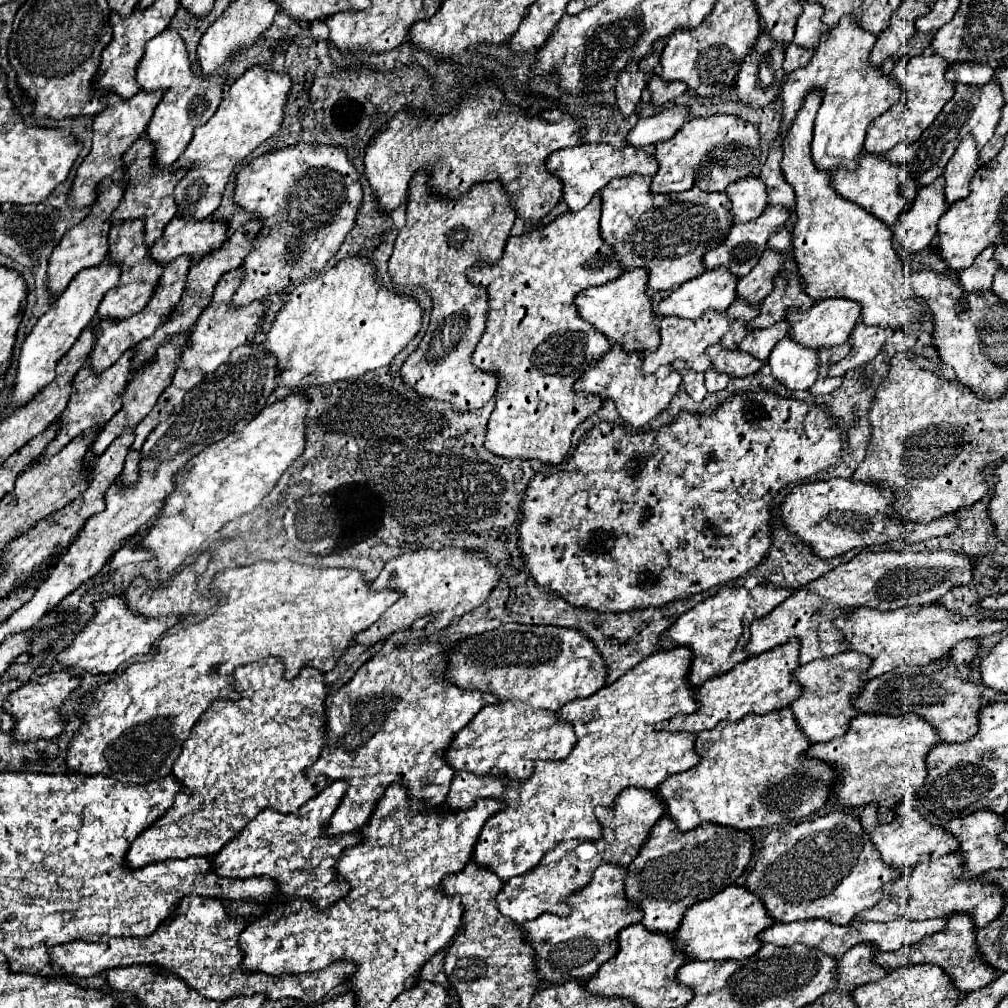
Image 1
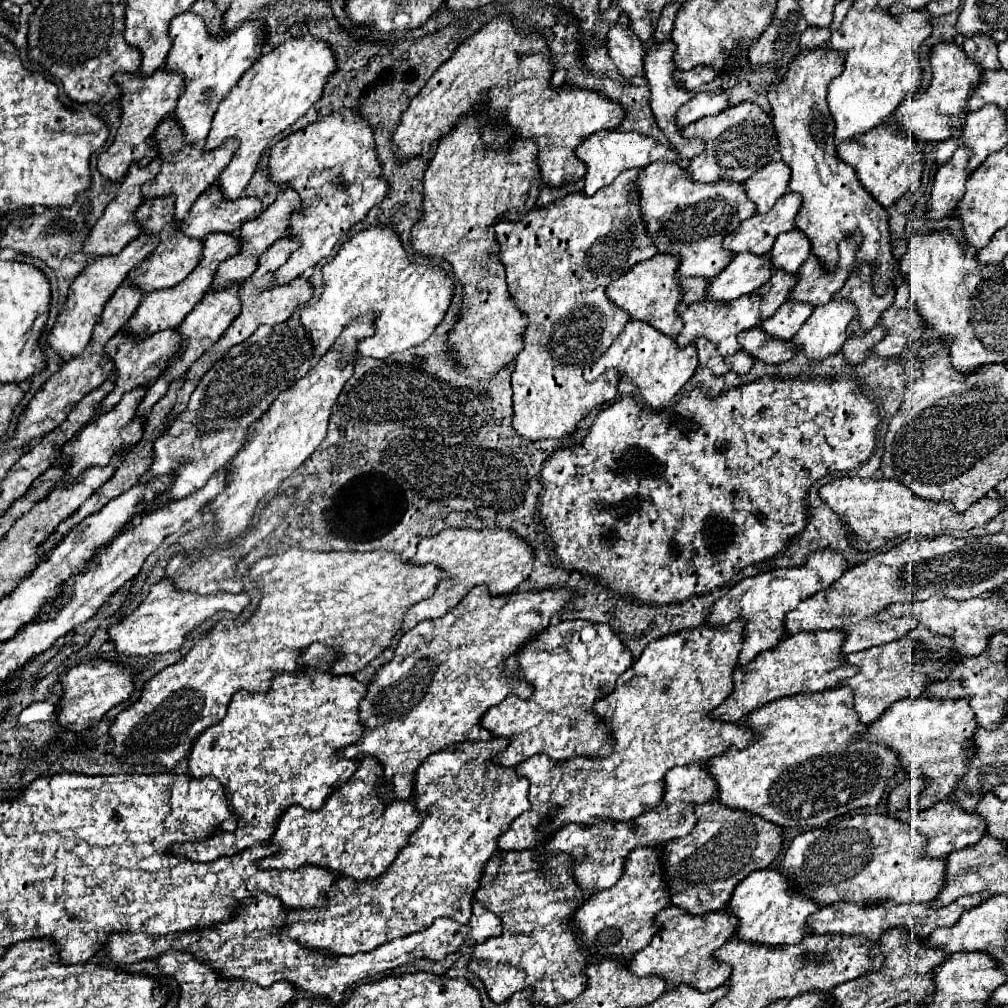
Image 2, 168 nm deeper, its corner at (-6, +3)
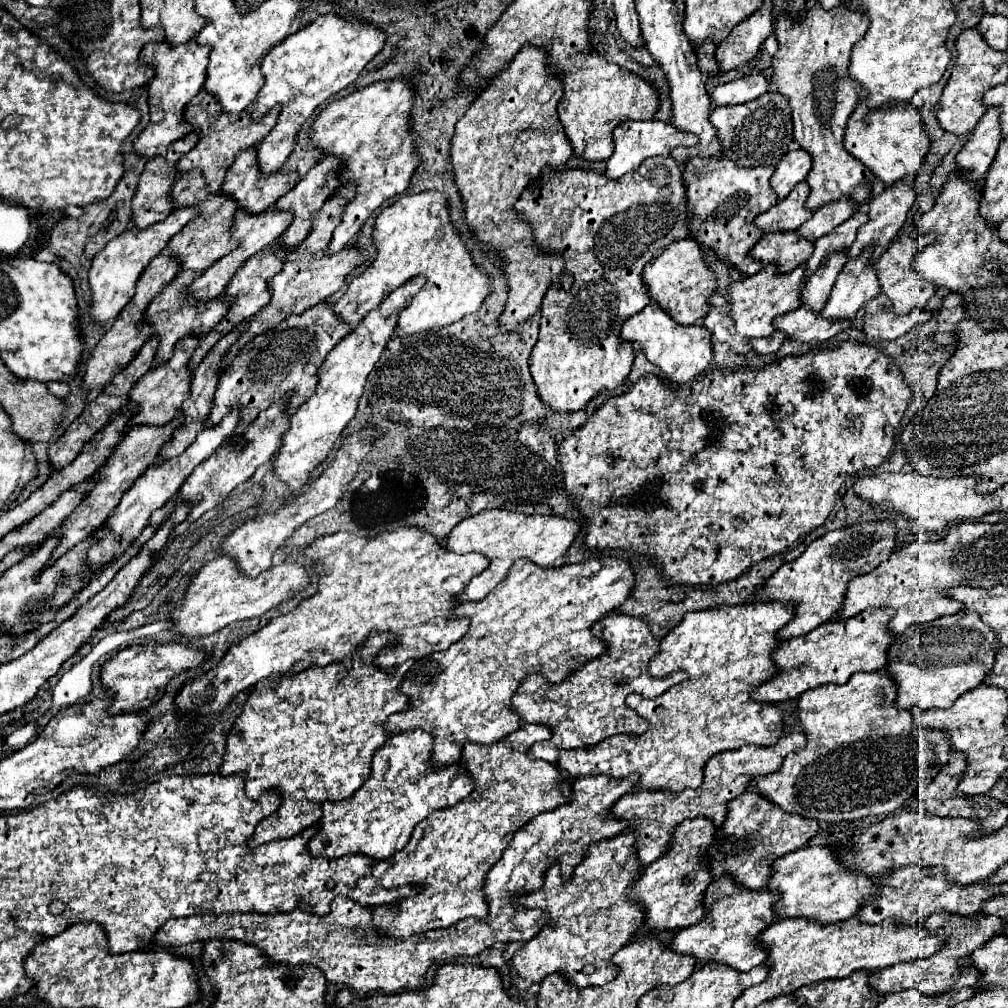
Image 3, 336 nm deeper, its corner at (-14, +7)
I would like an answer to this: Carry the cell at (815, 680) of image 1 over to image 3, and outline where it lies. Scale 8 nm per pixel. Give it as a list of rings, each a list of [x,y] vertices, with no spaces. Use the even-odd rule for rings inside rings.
[[[976,613],[946,615],[926,625],[908,627],[888,651],[886,671],[898,685],[896,705],[902,709],[948,709],[962,693],[984,681],[1000,647],[996,633]]]

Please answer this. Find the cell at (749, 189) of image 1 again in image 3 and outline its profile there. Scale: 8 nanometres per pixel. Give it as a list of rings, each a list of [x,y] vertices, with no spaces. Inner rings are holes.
[[[794,149],[794,151],[786,153],[786,157],[778,163],[778,167],[770,179],[776,195],[780,199],[784,199],[796,183],[806,179],[806,175],[810,173],[810,167],[812,167],[812,157],[804,149]]]

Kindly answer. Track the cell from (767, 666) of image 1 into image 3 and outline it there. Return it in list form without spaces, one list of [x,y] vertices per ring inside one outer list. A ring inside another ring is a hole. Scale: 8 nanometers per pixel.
[[[868,609],[866,613],[860,613],[856,617],[828,621],[802,637],[784,639],[774,651],[774,663],[782,673],[770,679],[768,683],[760,685],[756,693],[752,693],[752,697],[756,701],[770,703],[788,701],[800,697],[804,691],[810,691],[826,683],[844,685],[858,671],[884,669],[888,645],[892,645],[892,641],[896,641],[898,637],[888,629],[890,619],[892,609]]]

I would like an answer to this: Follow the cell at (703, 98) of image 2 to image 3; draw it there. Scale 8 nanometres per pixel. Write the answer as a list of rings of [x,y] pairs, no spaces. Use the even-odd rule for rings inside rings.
[[[756,73],[756,75],[740,77],[726,85],[718,85],[710,97],[716,105],[736,105],[764,95],[766,91],[770,91],[770,85],[772,85],[770,77]]]

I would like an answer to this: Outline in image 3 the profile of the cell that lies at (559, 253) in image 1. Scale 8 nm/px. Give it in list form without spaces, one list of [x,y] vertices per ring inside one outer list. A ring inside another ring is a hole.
[[[650,157],[636,171],[616,181],[608,181],[602,171],[592,169],[542,169],[534,187],[528,187],[514,209],[534,229],[534,241],[556,253],[564,253],[564,273],[574,277],[574,285],[564,291],[558,283],[550,285],[542,303],[540,337],[530,355],[530,371],[538,395],[554,411],[578,411],[594,395],[616,389],[630,373],[634,349],[622,341],[622,323],[650,303],[644,289],[642,269],[658,257],[666,245],[688,237],[688,209],[684,201],[684,179],[678,163],[668,157]]]

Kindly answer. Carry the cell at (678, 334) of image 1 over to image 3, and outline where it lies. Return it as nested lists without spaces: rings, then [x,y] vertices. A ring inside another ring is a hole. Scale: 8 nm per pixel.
[[[766,265],[760,273],[746,277],[738,283],[730,285],[730,307],[732,319],[736,321],[736,331],[742,337],[770,337],[772,335],[772,321],[792,309],[800,307],[800,289],[806,285],[806,265],[796,267],[792,273],[784,273],[784,277],[776,277],[776,269]]]

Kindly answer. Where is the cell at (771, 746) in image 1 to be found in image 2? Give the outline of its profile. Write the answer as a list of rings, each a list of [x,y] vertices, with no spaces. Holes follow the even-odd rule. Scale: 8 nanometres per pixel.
[[[834,687],[830,691],[776,699],[754,709],[754,713],[746,717],[746,727],[756,735],[754,743],[744,749],[732,747],[706,763],[710,777],[718,785],[716,801],[730,809],[750,811],[780,827],[814,829],[838,815],[852,813],[860,807],[874,807],[886,785],[894,779],[894,769],[898,765],[896,753],[884,745],[858,739],[858,733],[866,731],[866,725],[860,725],[856,719],[852,689]]]

